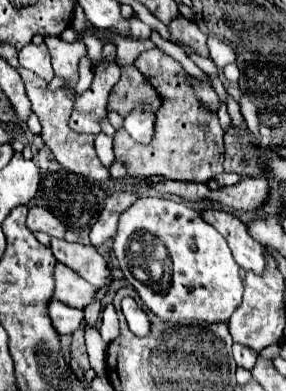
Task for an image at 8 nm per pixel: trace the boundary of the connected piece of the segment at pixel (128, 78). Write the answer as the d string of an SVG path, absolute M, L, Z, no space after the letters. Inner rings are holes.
M133 65L121 67L121 79L117 81L117 85L113 87L113 91L109 95L107 109L123 115L125 111L131 111L141 101L153 103L155 111L161 105L159 95L155 95L153 87L149 87L149 83L145 83L145 77L141 75L141 71L137 71L137 67L133 67Z

